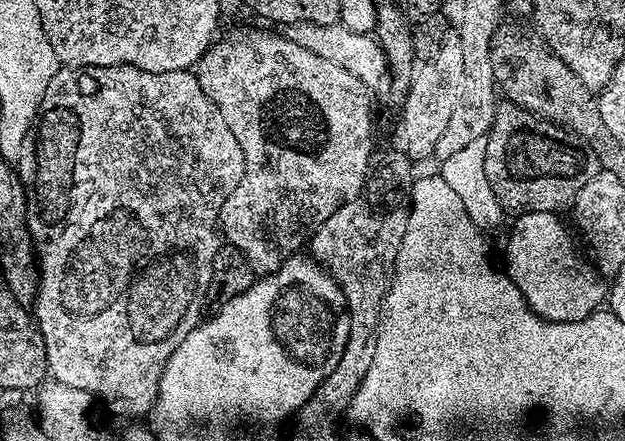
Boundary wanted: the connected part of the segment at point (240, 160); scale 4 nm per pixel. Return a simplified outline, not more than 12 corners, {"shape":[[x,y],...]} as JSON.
{"shape":[[60,68],[17,163],[47,372],[150,415],[245,152]]}

